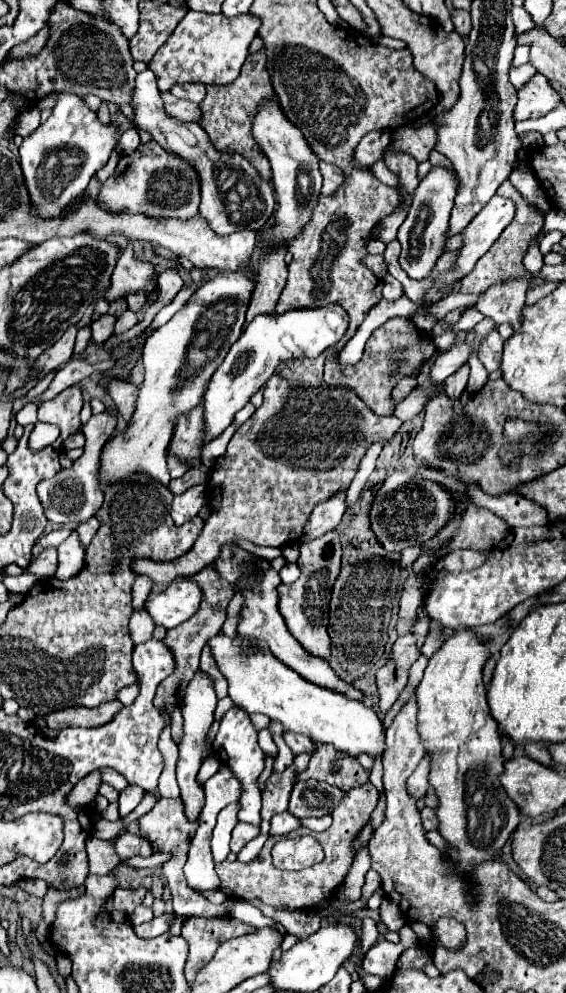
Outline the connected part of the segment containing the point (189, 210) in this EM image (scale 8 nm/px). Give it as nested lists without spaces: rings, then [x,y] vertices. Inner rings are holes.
[[[152,140],[148,144],[140,144],[140,148],[136,152],[120,158],[114,176],[104,182],[98,200],[102,200],[104,204],[108,204],[114,212],[144,214],[144,216],[150,216],[150,218],[182,218],[184,220],[184,218],[190,218],[190,216],[194,216],[198,212],[198,200],[200,200],[198,178],[194,176],[194,168],[190,168],[190,164],[186,160],[182,160],[179,156],[166,152],[155,140]],[[165,171],[169,171],[173,175],[182,176],[190,184],[190,194],[188,194],[186,202],[182,202],[178,206],[168,206],[168,208],[178,208],[178,210],[158,210],[160,206],[157,206],[154,197],[150,196],[149,182],[152,181],[156,172],[163,173]],[[146,208],[156,208],[156,210],[146,210]]]

